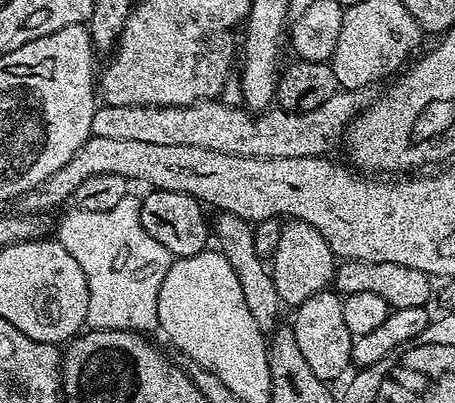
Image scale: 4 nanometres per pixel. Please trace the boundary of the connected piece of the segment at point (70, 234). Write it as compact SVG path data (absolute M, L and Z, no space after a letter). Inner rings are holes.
M132 194L125 195L123 201L103 213L91 211L70 210L70 215L61 219L57 227L55 238L57 242L79 261L79 269L87 277L87 289L89 290L89 304L87 305L86 324L90 328L99 331L140 331L153 333L158 330L157 306L159 305L159 285L163 285L163 277L167 277L167 269L173 264L174 255L159 245L151 233L143 229L141 220L141 204Z

